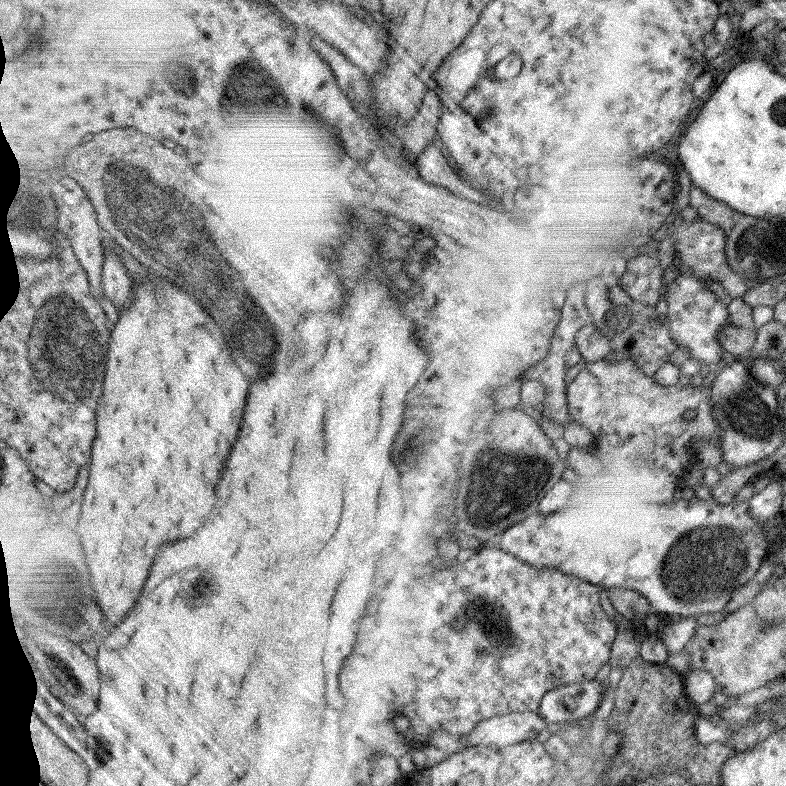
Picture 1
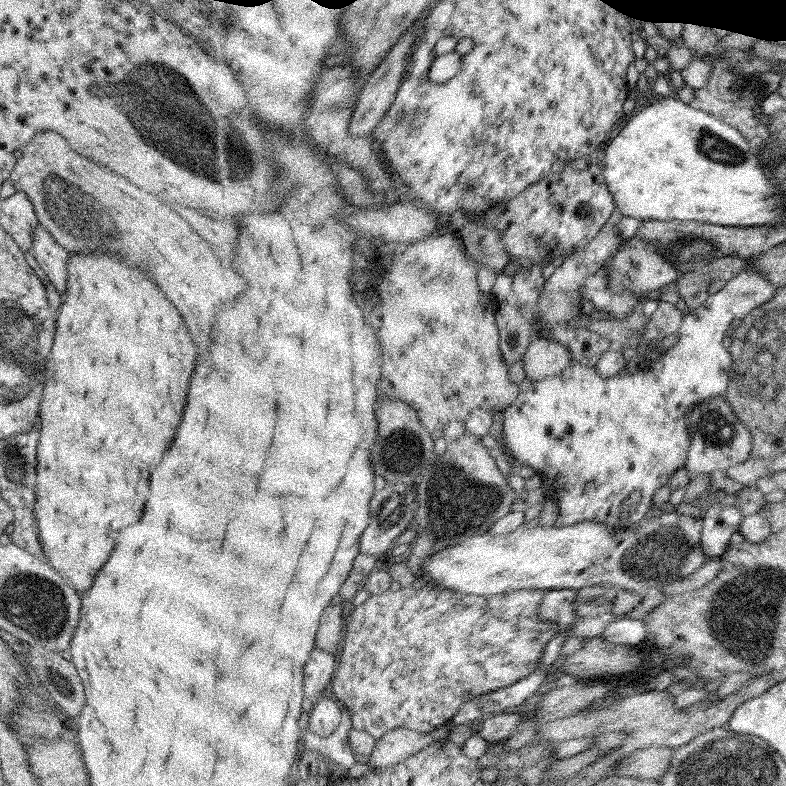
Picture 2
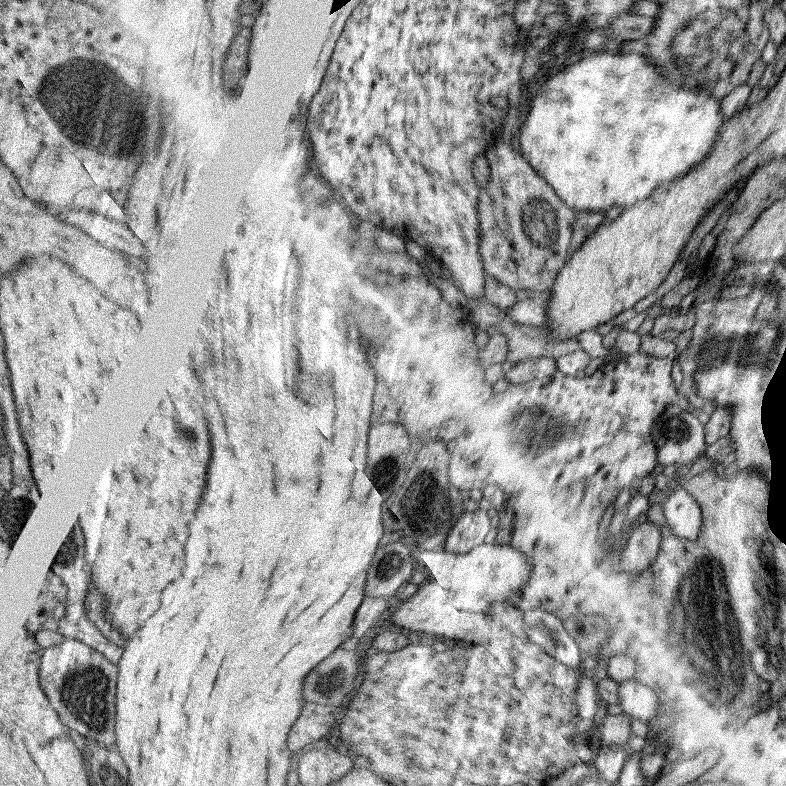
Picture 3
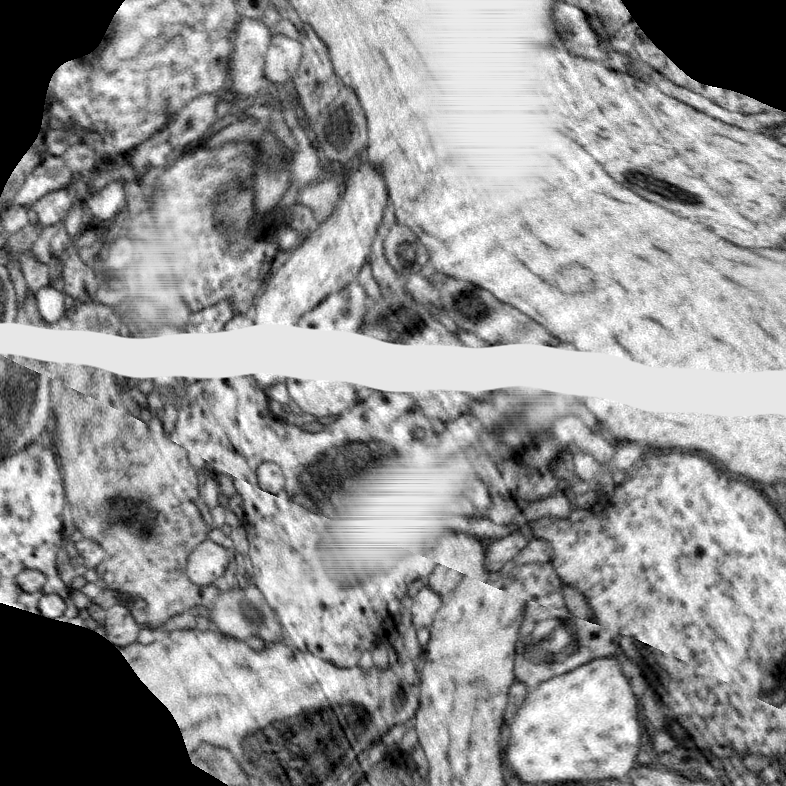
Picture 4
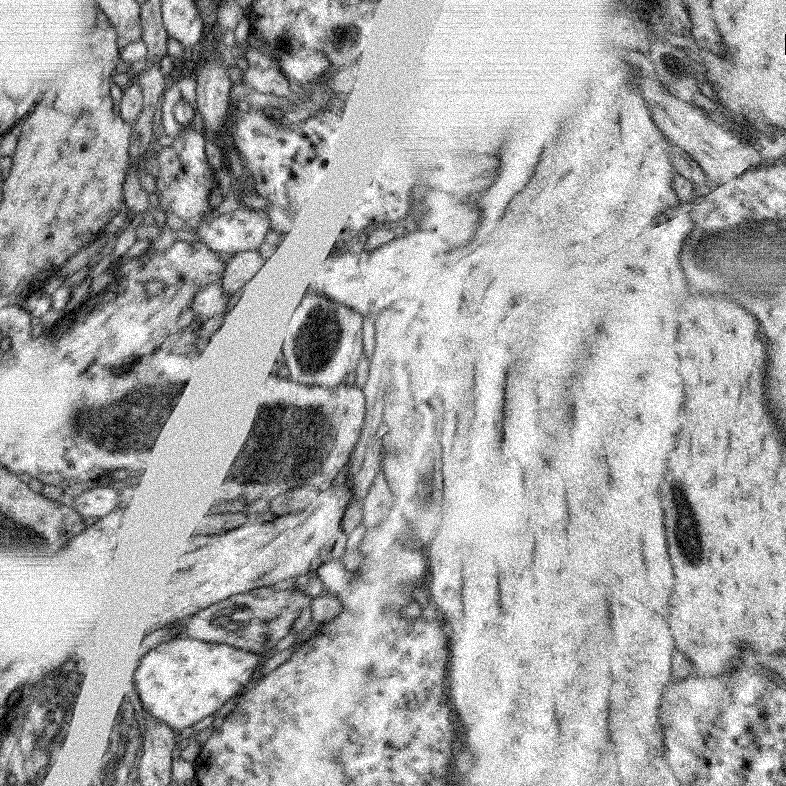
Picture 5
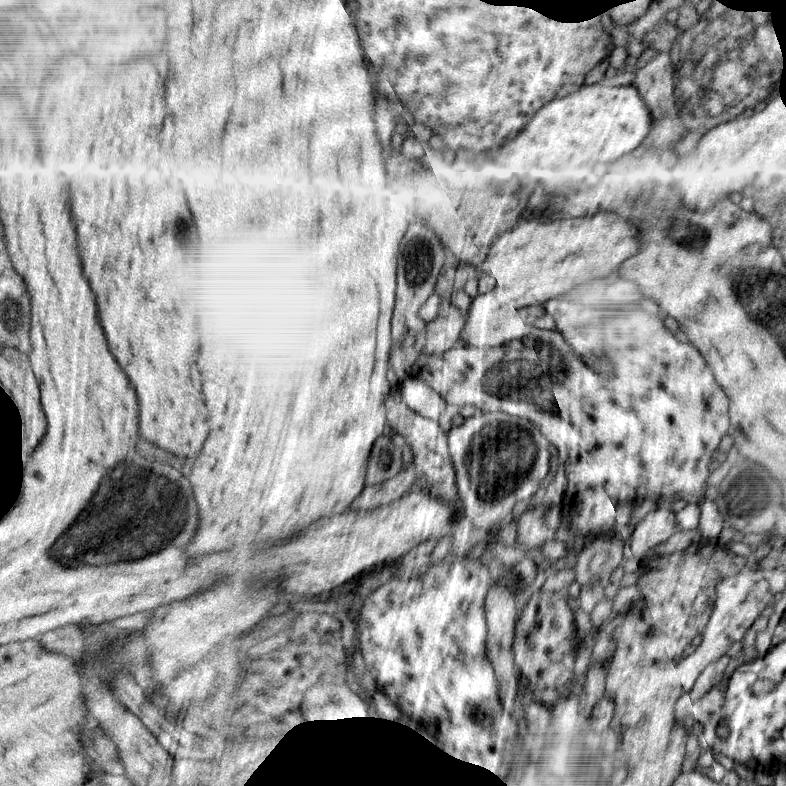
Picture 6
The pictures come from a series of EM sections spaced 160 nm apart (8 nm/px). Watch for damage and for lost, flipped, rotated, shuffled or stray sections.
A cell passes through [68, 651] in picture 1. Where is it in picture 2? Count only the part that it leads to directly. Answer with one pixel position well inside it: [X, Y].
[56, 674]

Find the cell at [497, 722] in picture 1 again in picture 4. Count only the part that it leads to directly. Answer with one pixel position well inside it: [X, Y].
[189, 122]

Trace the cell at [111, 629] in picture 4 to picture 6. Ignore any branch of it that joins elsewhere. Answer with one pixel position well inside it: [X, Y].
[743, 597]

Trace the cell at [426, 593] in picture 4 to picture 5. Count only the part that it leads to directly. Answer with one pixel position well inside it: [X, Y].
[94, 500]

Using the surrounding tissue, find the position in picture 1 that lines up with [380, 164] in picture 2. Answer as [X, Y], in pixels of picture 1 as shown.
[438, 160]

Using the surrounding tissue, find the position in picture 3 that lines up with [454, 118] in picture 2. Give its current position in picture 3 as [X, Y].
[365, 131]

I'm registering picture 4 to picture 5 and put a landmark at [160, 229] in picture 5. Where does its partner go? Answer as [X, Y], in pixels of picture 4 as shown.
[181, 387]

